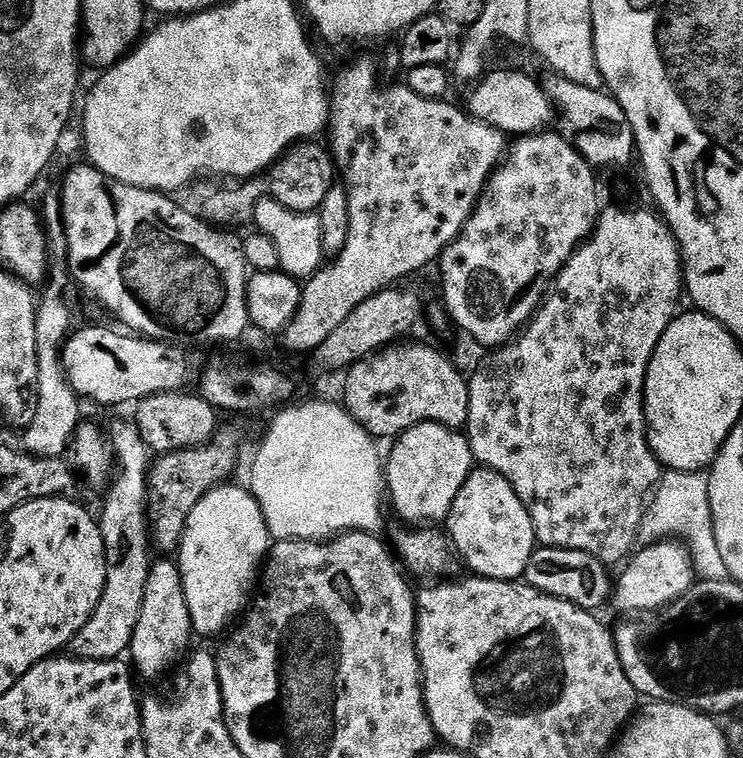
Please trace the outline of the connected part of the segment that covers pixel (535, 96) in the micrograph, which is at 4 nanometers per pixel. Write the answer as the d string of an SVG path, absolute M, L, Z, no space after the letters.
M516 70L489 71L473 88L474 92L466 103L469 115L494 126L508 136L536 135L547 131L555 121L556 111L544 92L543 85L524 72Z

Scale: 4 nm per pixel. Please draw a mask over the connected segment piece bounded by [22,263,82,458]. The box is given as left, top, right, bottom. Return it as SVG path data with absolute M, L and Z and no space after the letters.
M63 263L60 264L51 265L50 279L43 289L45 300L41 299L36 309L38 410L34 413L34 422L30 422L30 426L22 432L23 451L44 458L63 457L69 451L77 425L82 422L82 416L80 416L82 400L76 395L72 384L68 381L62 355L64 344L72 335L74 325L72 325L72 308L68 305L67 298L64 297L64 287L70 284L70 272Z

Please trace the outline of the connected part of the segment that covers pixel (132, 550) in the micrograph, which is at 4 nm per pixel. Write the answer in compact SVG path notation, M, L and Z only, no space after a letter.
M116 420L110 428L110 439L114 453L114 475L107 485L108 493L104 496L104 509L98 512L98 523L102 542L106 550L106 586L102 590L102 598L98 598L98 606L94 614L74 634L70 645L71 655L77 660L118 660L131 649L134 626L138 624L138 614L142 610L142 598L146 592L146 578L154 563L154 552L150 547L148 531L148 474L150 471L150 450L136 429L135 423Z

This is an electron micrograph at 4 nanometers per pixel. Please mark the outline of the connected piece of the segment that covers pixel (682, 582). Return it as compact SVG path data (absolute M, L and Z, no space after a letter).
M672 538L661 540L659 544L643 545L623 565L622 571L624 573L620 577L615 577L610 604L611 607L616 607L624 618L640 618L667 608L679 596L685 596L698 580L696 568L692 564L692 553L683 543Z

